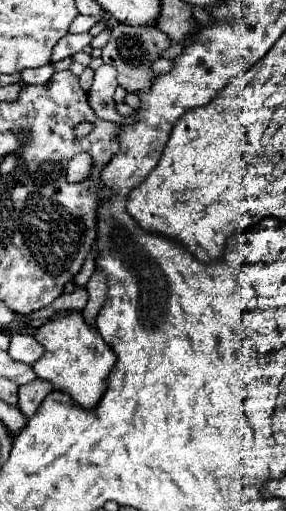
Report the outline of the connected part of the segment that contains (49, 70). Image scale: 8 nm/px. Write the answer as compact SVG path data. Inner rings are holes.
M45 65L45 67L37 67L37 69L27 69L21 73L21 79L23 83L29 83L29 85L41 85L41 83L47 83L53 75L53 65Z

